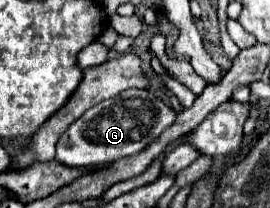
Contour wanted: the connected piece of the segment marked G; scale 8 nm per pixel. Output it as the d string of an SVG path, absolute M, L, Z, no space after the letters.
M128 88L116 98L108 98L84 112L58 140L56 160L64 166L96 166L112 164L120 158L142 152L160 138L160 134L176 122L176 112L158 96L142 88Z

